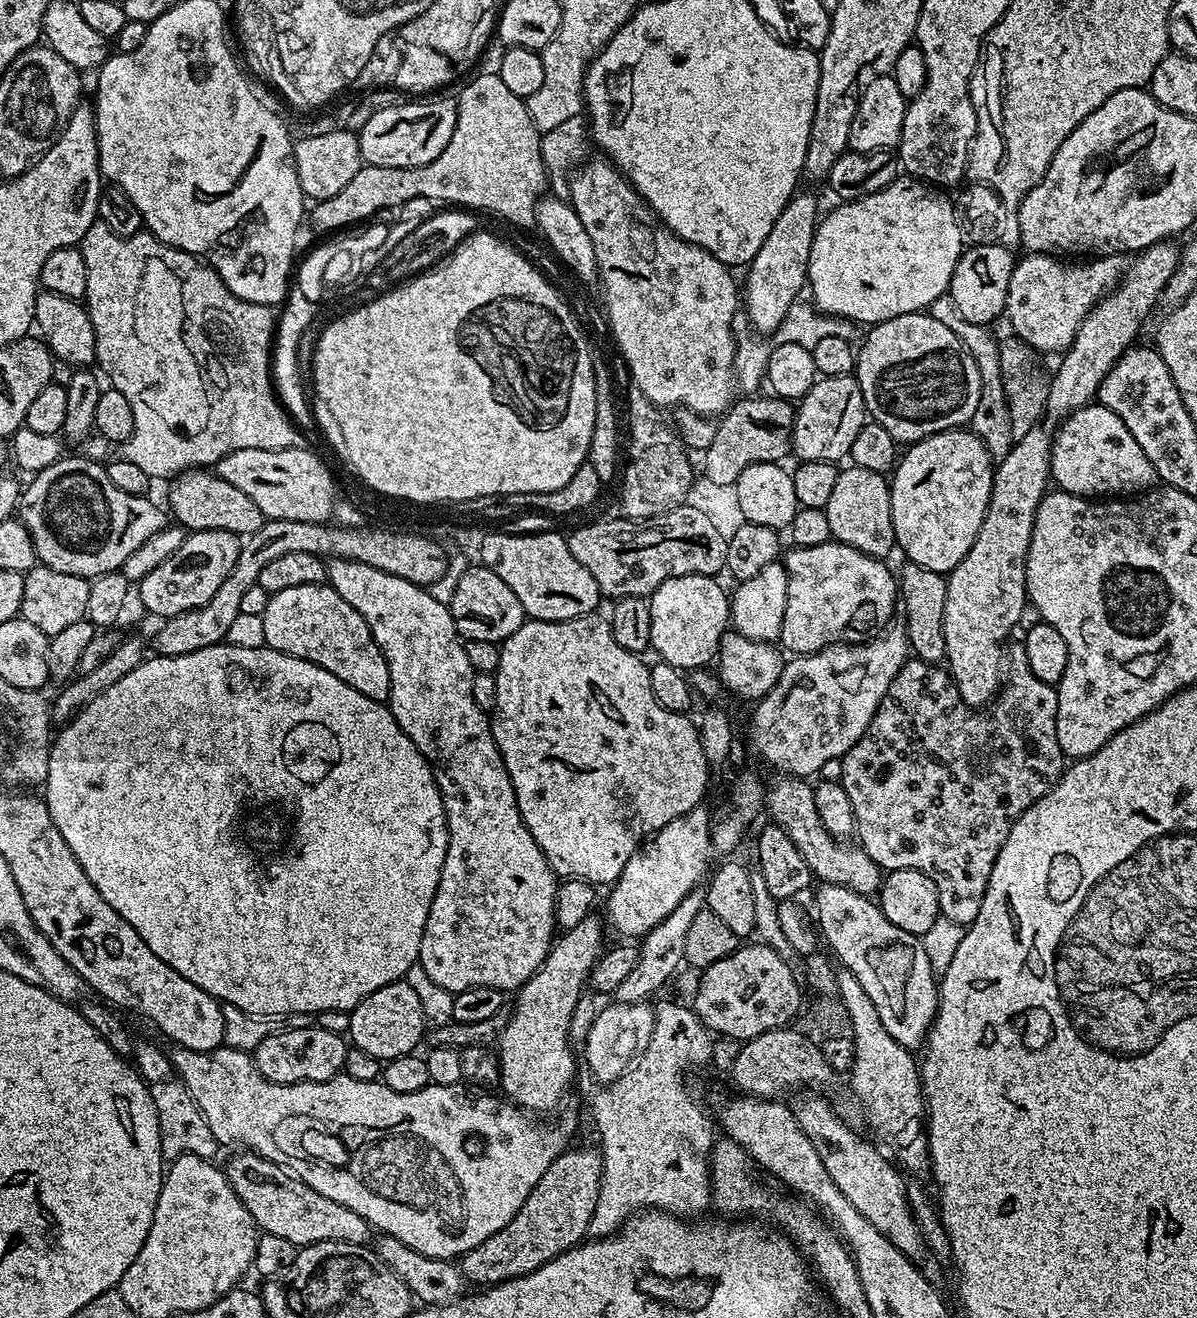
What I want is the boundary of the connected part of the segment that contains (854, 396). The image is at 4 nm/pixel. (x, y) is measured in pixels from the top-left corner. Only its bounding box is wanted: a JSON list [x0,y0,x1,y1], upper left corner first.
[792,375,866,462]

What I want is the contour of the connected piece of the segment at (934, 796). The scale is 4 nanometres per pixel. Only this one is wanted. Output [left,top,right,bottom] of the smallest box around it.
[838,642,1066,926]

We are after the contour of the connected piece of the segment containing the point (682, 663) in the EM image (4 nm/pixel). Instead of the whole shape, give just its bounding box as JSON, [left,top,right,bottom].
[647,574,730,670]

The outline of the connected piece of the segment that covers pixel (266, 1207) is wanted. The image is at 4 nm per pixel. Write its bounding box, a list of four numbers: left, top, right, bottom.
[226,1150,370,1246]

